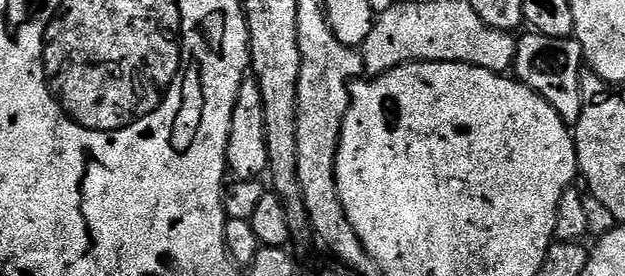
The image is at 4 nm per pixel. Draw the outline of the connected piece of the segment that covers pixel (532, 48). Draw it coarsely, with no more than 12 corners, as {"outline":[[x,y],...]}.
{"outline":[[531,31],[515,80],[574,127],[584,106],[584,49]]}

